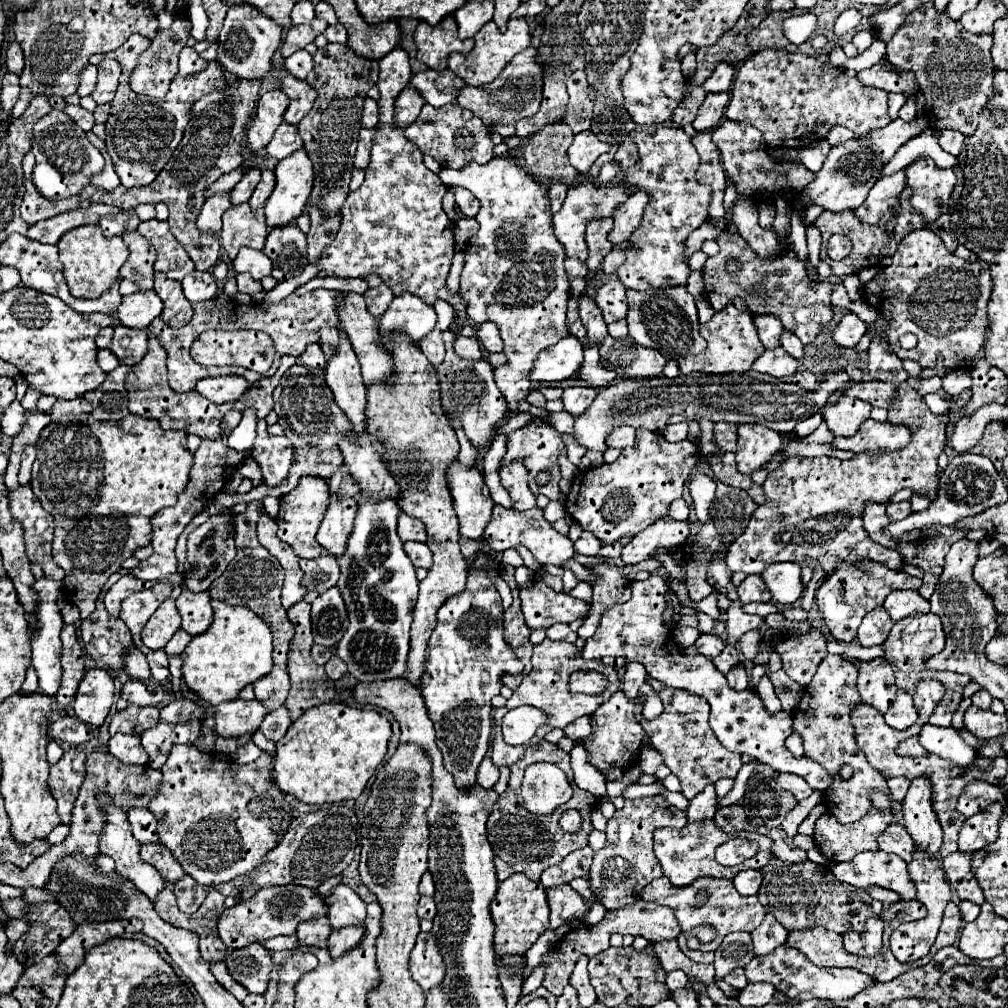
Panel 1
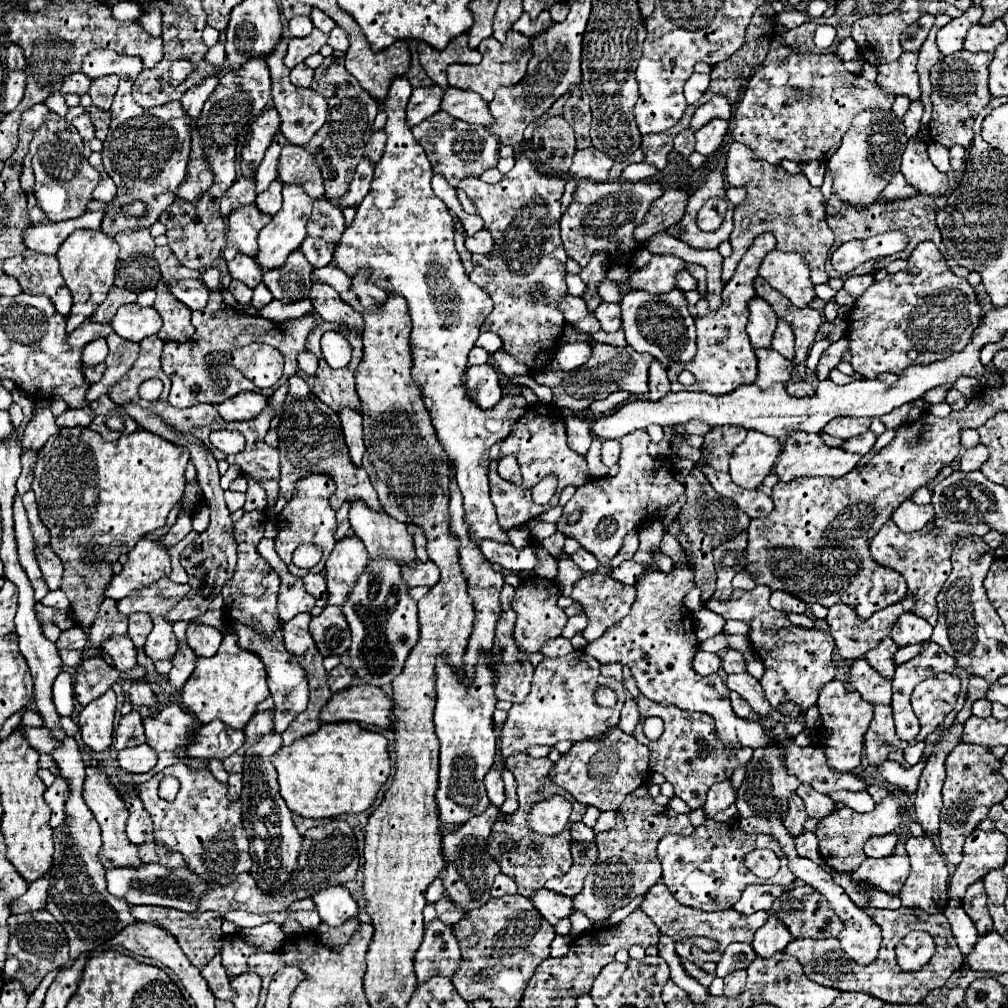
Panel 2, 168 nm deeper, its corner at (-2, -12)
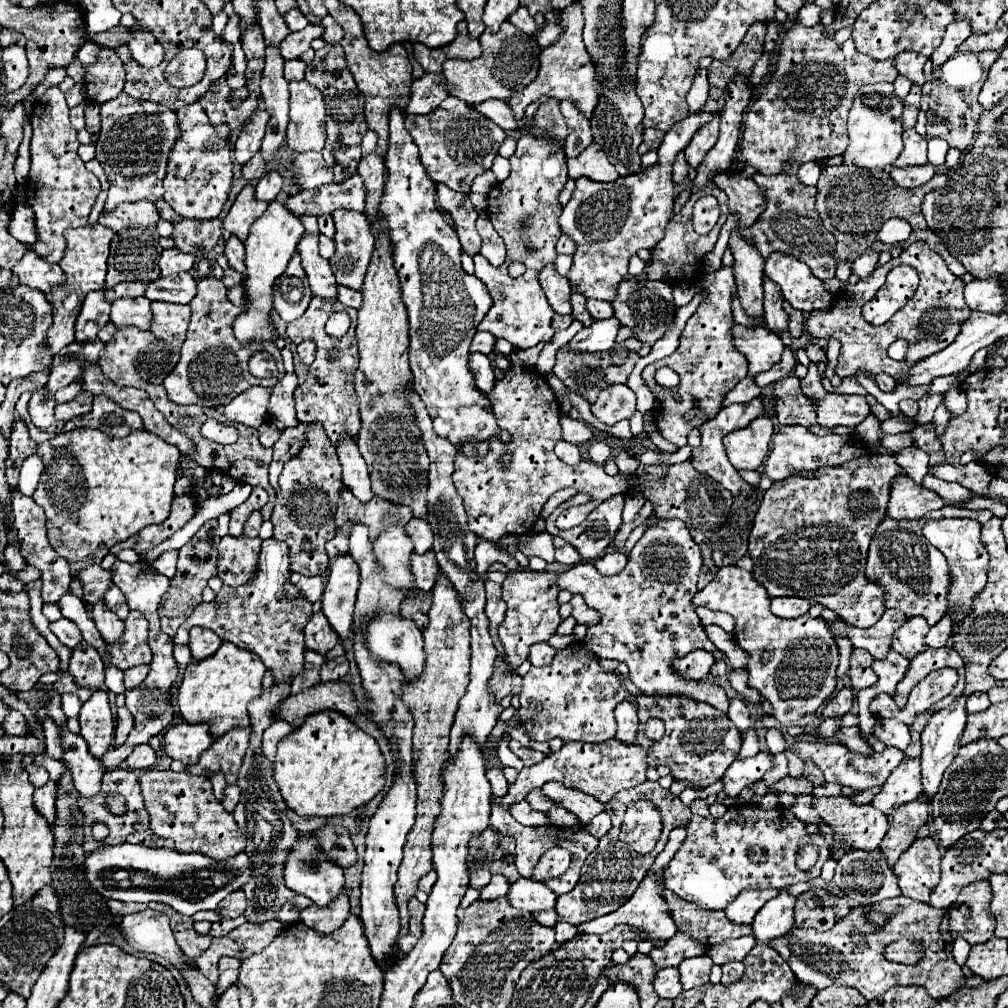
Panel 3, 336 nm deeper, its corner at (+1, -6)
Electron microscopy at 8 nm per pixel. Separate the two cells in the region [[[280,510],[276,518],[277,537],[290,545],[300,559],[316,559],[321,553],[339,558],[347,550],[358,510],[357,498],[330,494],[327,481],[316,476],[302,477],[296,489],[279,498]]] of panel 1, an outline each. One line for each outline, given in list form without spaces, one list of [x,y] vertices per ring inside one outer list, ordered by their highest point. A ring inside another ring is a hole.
[[[316,476],[302,477],[296,489],[279,498],[280,510],[276,518],[277,537],[290,545],[300,559],[316,559],[324,550],[317,542],[316,533],[330,503],[330,487],[327,481]]]
[[[330,494],[330,503],[317,530],[317,542],[330,556],[339,558],[347,550],[358,510],[357,498],[344,498]]]

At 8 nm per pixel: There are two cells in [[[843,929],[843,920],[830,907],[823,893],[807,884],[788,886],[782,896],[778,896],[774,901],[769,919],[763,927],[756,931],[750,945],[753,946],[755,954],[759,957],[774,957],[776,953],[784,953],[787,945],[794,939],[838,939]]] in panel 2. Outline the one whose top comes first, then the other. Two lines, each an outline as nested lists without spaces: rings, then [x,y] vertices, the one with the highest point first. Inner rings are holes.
[[[807,884],[786,887],[782,896],[778,896],[774,901],[774,905],[770,909],[770,914],[775,915],[779,921],[783,922],[783,926],[787,927],[794,939],[838,939],[839,933],[844,929],[843,920],[840,919],[837,913],[835,913],[835,910],[830,907],[823,893],[811,888],[810,885]]]
[[[770,914],[765,925],[756,931],[750,945],[753,946],[755,954],[766,958],[774,957],[776,953],[784,953],[792,940],[794,937],[791,936],[787,927],[783,926],[783,922]]]

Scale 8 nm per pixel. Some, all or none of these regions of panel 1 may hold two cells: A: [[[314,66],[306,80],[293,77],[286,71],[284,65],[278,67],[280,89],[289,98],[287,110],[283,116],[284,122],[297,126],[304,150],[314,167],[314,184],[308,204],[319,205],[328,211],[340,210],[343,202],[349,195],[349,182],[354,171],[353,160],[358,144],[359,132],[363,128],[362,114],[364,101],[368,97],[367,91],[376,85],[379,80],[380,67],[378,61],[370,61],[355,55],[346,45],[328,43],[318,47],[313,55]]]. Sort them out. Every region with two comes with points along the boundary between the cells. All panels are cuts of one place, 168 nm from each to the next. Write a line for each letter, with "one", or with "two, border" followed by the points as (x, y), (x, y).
A: two, border (306, 79), (316, 91), (317, 96), (311, 108), (298, 122), (297, 126)

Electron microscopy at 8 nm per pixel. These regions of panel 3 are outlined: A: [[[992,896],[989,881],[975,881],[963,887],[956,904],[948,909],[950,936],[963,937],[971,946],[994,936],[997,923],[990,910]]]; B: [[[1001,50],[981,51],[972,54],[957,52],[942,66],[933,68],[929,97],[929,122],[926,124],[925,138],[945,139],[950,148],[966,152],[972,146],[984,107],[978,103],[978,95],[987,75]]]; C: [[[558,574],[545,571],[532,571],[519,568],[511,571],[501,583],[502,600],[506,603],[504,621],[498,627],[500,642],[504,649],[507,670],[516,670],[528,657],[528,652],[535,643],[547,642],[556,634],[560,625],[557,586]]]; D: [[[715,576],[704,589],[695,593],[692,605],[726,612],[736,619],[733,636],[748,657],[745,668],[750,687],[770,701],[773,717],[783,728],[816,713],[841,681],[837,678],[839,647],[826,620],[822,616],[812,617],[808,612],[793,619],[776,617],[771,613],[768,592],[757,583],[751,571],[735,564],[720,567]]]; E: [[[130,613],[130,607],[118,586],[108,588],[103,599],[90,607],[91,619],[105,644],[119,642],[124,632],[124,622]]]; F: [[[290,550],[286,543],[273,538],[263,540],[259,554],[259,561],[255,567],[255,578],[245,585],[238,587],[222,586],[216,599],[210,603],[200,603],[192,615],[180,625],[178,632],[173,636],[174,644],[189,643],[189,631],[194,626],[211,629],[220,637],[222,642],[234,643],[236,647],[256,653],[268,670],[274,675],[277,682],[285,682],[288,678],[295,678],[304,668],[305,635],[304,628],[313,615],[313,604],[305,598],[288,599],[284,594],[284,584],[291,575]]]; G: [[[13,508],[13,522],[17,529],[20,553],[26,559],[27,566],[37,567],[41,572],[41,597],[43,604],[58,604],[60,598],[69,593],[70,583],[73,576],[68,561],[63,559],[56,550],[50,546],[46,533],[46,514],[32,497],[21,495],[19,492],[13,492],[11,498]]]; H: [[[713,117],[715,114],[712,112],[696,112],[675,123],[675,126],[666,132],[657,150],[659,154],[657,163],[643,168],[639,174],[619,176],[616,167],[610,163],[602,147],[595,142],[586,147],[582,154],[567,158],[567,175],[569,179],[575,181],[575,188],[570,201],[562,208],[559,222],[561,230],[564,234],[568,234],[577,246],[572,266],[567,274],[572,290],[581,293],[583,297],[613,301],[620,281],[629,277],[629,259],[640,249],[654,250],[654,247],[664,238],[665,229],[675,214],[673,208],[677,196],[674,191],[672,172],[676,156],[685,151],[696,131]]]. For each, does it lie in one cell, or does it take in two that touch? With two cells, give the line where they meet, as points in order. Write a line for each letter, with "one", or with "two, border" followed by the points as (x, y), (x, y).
A: one
B: one
C: one
D: one
E: two, border (103, 598), (104, 604), (122, 620)
F: one
G: one
H: two, border (619, 178), (611, 182), (599, 182), (580, 176), (575, 181)

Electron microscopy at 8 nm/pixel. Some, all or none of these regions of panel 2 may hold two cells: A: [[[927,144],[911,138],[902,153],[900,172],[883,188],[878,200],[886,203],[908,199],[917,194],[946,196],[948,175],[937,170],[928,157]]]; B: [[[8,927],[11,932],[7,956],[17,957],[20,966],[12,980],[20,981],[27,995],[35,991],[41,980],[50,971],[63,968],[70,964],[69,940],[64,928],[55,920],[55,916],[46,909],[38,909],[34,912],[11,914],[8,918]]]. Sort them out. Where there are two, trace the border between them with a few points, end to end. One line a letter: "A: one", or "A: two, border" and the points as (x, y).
A: two, border (901, 172), (909, 183), (918, 193)
B: one

